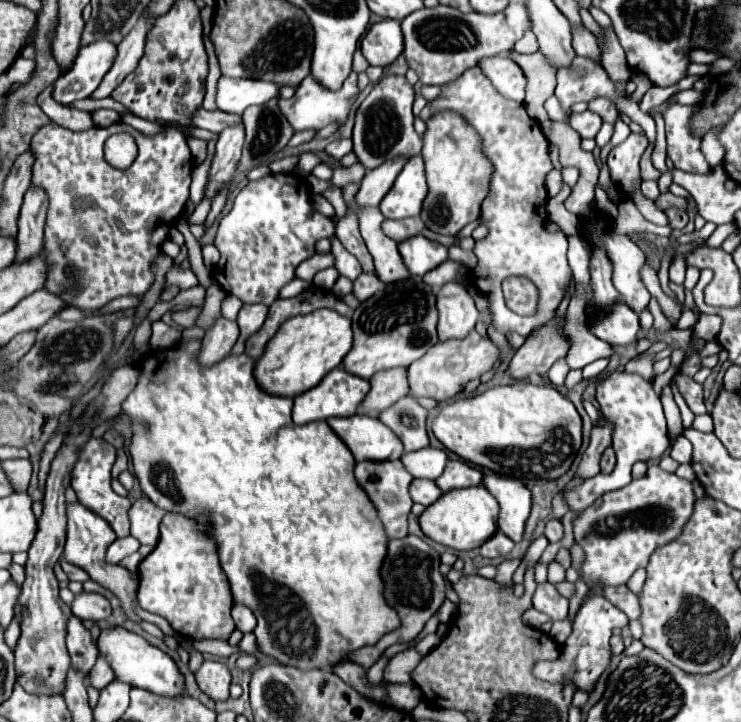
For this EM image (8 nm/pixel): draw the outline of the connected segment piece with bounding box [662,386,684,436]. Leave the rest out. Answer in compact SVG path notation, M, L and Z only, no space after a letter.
M666 386L662 390L662 404L664 404L664 414L666 414L666 420L668 420L668 434L670 436L680 436L682 434L682 418L680 418L680 410L674 402L674 396L672 396L672 390L670 386Z

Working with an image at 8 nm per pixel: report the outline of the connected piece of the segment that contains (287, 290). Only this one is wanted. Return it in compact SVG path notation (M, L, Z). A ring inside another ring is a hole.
M294 278L290 284L286 284L280 292L280 298L294 298L298 296L300 292L308 290L312 286L312 282L306 282L306 280L300 280L300 278Z

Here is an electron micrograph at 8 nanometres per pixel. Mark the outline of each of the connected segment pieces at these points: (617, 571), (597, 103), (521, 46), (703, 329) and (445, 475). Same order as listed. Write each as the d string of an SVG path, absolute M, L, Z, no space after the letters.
M650 466L646 476L632 480L620 490L600 496L600 500L574 520L574 538L586 552L586 560L582 564L586 584L626 584L638 568L648 566L650 556L658 548L682 534L684 524L694 512L694 502L692 484L662 470L660 466Z
M596 98L596 100L592 100L592 102L588 102L588 108L592 110L592 112L596 112L596 114L600 114L602 116L602 120L606 120L606 122L610 122L610 124L614 124L616 122L616 118L618 118L618 112L616 112L616 104L612 102L612 100L608 100L608 98Z
M528 30L528 32L514 44L514 50L516 50L516 52L536 52L536 50L538 50L536 36Z
M700 316L694 326L694 336L700 340L714 340L720 330L720 318L718 316Z
M450 460L448 468L442 472L442 476L436 480L438 488L444 492L456 490L456 488L468 488L468 486L480 486L482 484L482 472L474 466L470 466L464 460Z

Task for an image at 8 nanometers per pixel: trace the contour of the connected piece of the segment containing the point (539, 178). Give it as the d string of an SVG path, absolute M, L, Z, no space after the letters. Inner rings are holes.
M478 66L468 68L460 78L442 86L440 96L430 102L430 112L434 116L436 112L444 112L444 110L460 114L480 134L482 150L494 166L494 172L492 172L492 178L490 178L490 190L488 190L488 196L481 205L480 214L482 224L488 228L488 236L484 240L478 240L476 246L474 246L474 254L478 258L478 264L472 268L474 286L488 298L490 312L492 312L492 324L498 332L502 332L502 334L518 332L522 336L528 336L534 326L540 326L554 316L558 304L564 298L564 288L574 278L572 268L570 268L568 258L566 258L566 250L568 250L566 234L562 234L562 232L550 234L544 228L544 224L548 220L548 214L546 214L548 196L546 196L544 180L546 180L546 174L552 170L552 162L550 162L550 156L548 156L548 140L542 134L538 122L534 122L526 114L524 104L500 96L500 92L496 92L492 82L488 80L488 76ZM508 276L526 276L538 286L538 290L540 290L540 310L538 310L536 316L524 318L524 316L518 316L518 314L514 314L512 310L506 308L504 296L502 296L502 280L508 278Z

